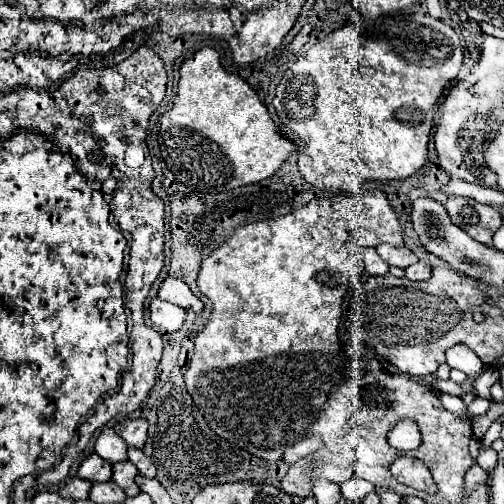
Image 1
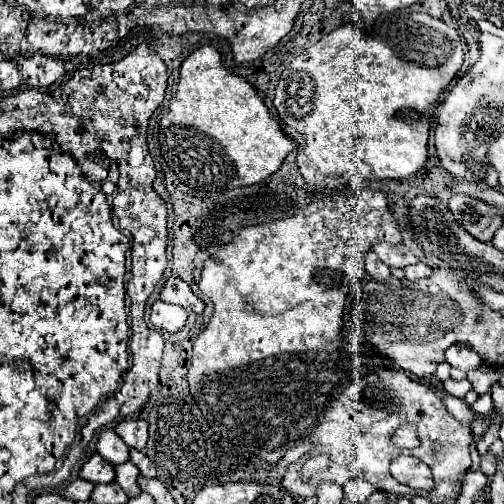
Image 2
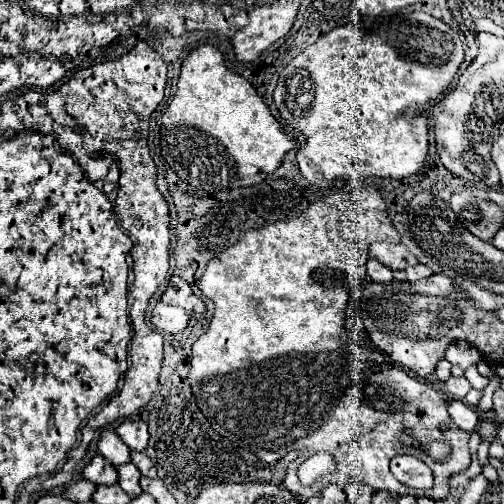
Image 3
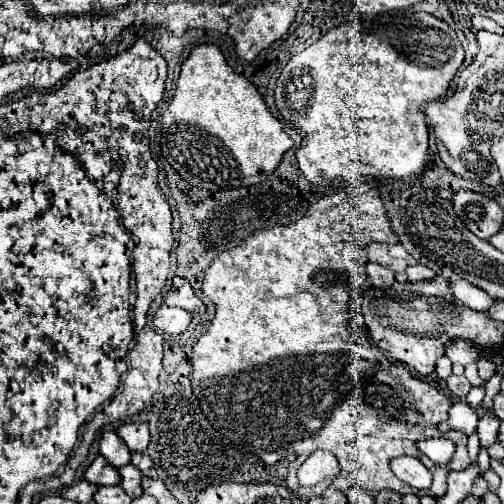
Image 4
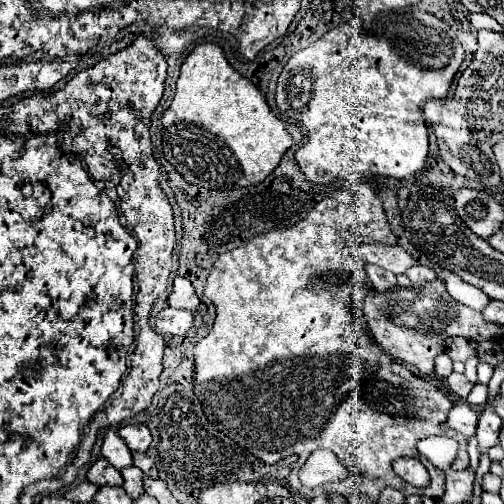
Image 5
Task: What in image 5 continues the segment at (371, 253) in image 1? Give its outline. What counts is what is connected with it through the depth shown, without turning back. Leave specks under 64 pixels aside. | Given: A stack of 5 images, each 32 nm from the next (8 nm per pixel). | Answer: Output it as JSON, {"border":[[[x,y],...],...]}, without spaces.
{"border":[[[368,266],[366,268],[366,274],[374,286],[376,292],[388,292],[388,290],[394,290],[396,288],[396,276],[392,272],[384,272],[382,268],[376,268],[376,266]]]}

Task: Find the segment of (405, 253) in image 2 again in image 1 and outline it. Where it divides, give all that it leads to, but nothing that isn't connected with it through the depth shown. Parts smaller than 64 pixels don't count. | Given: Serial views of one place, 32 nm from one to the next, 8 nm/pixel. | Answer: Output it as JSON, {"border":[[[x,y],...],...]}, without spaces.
{"border":[[[378,244],[376,246],[378,256],[388,264],[388,266],[398,266],[398,268],[406,268],[414,262],[418,262],[416,254],[406,248],[406,246],[392,246],[392,244]]]}

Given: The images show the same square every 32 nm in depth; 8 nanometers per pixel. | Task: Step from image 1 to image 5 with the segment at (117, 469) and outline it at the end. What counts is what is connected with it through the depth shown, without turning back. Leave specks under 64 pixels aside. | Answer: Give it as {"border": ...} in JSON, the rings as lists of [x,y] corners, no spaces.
{"border":[[[128,466],[122,470],[122,476],[124,476],[124,490],[132,500],[138,500],[144,494],[144,482],[142,482],[144,472],[136,466]]]}

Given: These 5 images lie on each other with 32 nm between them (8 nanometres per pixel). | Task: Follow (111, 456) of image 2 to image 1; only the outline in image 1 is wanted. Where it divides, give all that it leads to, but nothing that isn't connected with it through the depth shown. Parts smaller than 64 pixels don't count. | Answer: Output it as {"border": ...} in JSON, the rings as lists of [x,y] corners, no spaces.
{"border":[[[104,428],[96,440],[96,454],[102,456],[104,460],[108,460],[110,464],[116,462],[124,462],[128,458],[128,446],[124,444],[124,440],[120,440],[120,436],[116,436],[116,432],[112,428]]]}

